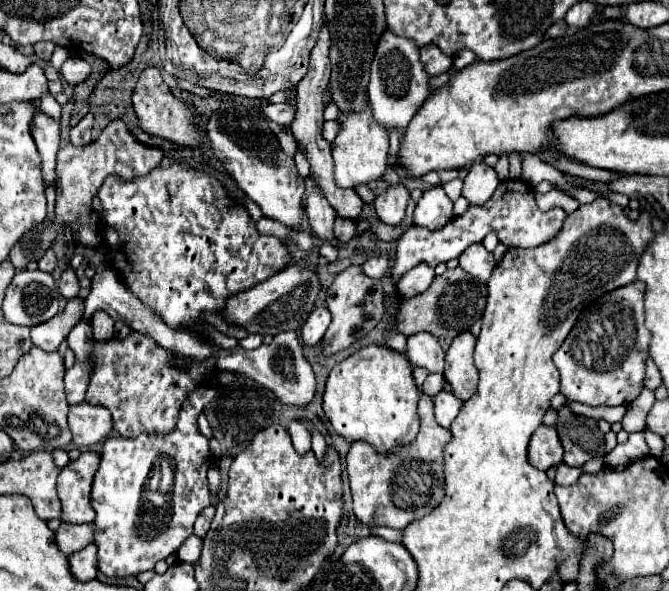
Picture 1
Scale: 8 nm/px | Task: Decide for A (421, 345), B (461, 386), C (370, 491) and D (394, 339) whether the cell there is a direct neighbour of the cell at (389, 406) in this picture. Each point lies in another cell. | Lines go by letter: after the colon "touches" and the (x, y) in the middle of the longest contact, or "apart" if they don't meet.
A: touches (408, 360)
B: apart
C: touches (396, 447)
D: touches (394, 349)

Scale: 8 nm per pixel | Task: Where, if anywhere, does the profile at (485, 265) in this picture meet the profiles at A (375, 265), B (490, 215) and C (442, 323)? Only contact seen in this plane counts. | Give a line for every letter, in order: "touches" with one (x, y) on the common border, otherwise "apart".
A: apart
B: touches (468, 246)
C: touches (471, 275)

